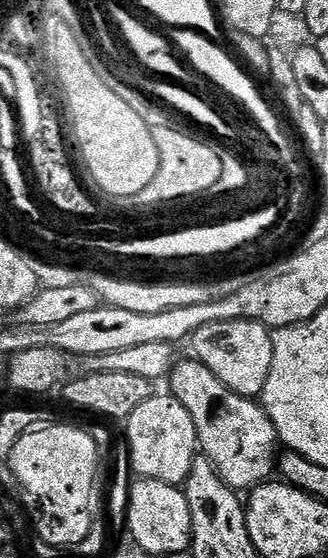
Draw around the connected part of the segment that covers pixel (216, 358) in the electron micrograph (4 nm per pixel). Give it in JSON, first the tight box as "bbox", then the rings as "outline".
{"bbox":[190,320,274,398],"outline":[[[231,320],[230,322],[210,322],[202,326],[190,337],[191,355],[206,366],[234,394],[253,398],[264,395],[266,378],[270,378],[270,366],[274,362],[273,329],[260,320]]]}

